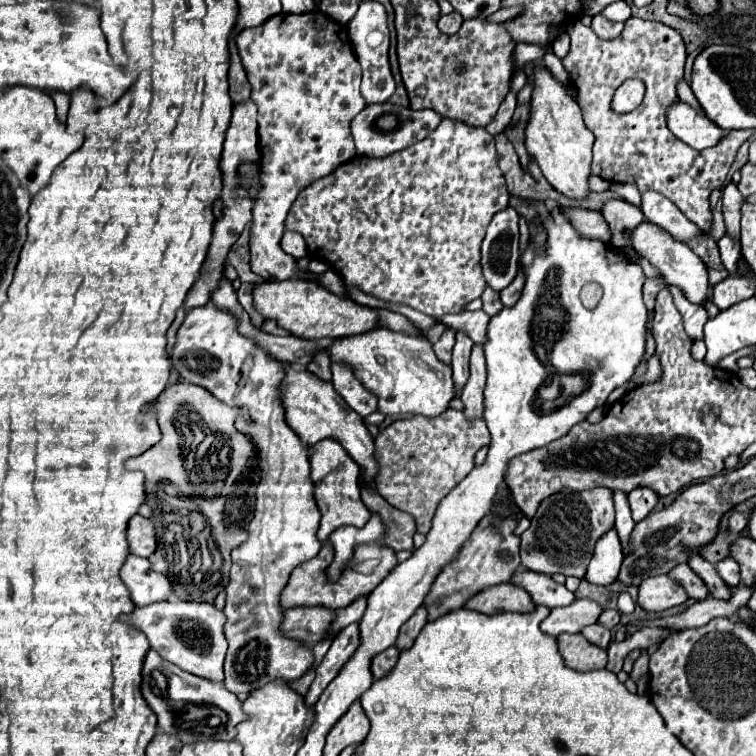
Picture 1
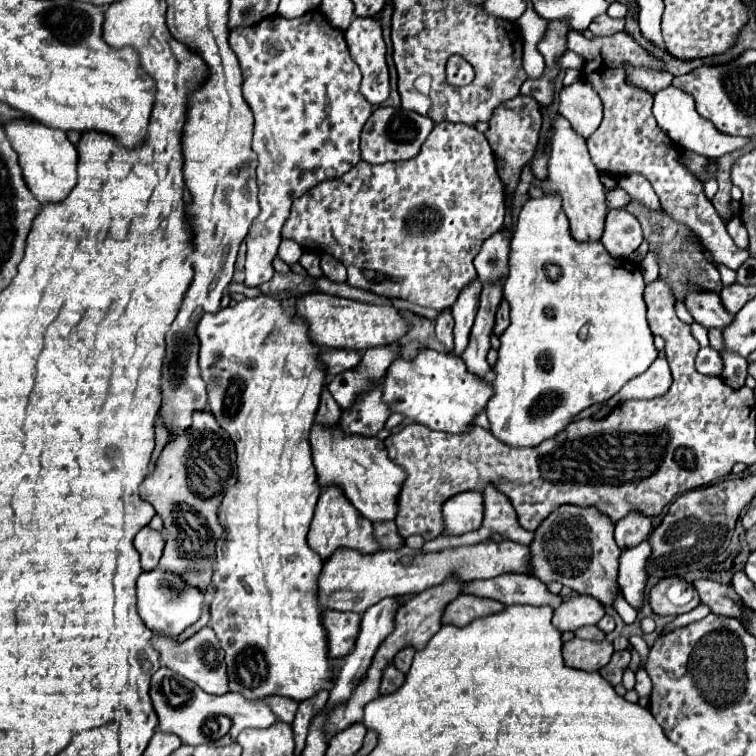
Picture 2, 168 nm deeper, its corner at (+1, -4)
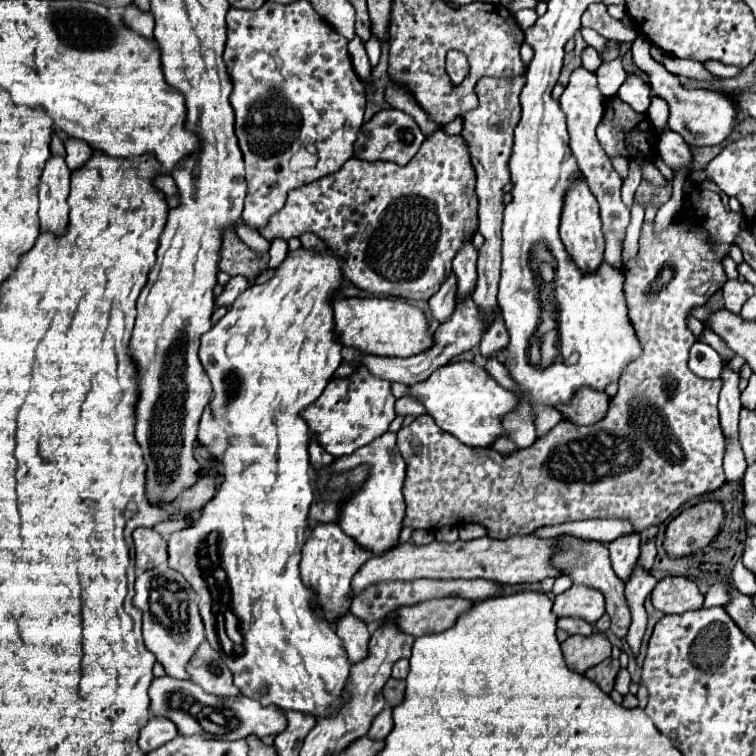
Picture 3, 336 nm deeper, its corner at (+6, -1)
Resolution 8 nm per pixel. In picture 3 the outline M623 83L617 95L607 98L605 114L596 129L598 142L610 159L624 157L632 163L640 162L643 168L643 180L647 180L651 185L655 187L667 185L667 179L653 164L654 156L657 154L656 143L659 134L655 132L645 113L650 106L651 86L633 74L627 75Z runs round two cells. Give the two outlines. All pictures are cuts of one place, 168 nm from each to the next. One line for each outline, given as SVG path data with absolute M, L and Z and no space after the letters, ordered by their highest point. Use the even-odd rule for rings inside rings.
M627 75L625 82L617 91L618 98L626 102L634 112L645 114L650 106L651 86L638 75Z
M618 95L611 96L607 98L607 108L600 124L597 126L596 134L600 146L610 159L624 157L632 163L638 161L643 168L643 180L647 180L655 187L667 185L667 179L653 164L654 156L657 154L656 143L659 134L655 132L654 126L651 125L646 113L638 114L626 102L622 102Z

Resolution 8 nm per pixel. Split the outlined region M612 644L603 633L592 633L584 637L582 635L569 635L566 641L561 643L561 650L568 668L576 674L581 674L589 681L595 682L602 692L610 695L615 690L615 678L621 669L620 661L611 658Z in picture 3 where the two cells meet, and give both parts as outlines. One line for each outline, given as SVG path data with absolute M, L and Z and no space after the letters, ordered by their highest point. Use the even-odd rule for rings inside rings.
M603 633L582 635L569 635L561 643L561 650L568 668L576 674L583 675L589 668L611 658L612 644Z
M607 658L600 662L600 664L589 668L583 677L588 678L589 681L595 682L600 687L602 692L610 695L615 690L615 678L620 671L620 661L615 658Z

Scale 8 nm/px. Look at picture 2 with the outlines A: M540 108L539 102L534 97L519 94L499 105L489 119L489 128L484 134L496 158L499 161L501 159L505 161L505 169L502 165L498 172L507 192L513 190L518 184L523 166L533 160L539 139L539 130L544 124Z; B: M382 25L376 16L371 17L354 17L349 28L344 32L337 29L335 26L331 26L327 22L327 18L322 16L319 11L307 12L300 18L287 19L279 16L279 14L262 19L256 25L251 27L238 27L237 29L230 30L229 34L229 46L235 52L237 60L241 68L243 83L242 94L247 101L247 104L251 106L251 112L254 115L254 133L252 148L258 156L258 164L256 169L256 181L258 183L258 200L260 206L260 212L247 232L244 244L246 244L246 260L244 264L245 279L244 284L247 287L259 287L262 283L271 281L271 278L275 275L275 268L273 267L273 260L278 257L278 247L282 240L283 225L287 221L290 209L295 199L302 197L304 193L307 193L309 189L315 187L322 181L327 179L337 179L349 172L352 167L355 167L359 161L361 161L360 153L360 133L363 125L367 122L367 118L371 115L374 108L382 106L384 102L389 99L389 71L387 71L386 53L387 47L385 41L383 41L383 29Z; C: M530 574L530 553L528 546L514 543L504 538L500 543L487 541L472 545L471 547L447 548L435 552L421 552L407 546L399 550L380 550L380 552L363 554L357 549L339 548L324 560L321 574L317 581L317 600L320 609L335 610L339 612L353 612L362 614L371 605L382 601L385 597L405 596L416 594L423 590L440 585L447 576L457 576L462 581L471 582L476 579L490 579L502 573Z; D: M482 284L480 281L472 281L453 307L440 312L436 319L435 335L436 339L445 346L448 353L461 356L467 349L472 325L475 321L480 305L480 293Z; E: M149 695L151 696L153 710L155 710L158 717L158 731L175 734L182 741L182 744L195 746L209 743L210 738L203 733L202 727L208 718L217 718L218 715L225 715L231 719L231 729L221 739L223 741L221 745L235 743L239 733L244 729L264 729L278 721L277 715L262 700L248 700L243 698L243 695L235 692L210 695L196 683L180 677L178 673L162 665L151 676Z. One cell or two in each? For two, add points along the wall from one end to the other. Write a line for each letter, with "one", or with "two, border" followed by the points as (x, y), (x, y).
A: one
B: two, border (344, 32), (343, 36), (349, 54), (362, 76), (359, 86), (360, 93), (374, 107)
C: one
D: two, border (451, 310), (450, 314), (453, 321), (452, 352)
E: one

